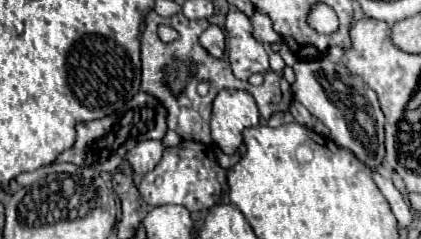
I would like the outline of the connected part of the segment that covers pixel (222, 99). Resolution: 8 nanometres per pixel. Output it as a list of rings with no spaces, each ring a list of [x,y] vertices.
[[[219,91],[213,99],[211,137],[219,149],[233,155],[243,143],[243,129],[259,125],[259,111],[247,91]]]

